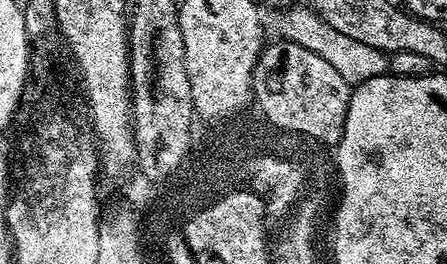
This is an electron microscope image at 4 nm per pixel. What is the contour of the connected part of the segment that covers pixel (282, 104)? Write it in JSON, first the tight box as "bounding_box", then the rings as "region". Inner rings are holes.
{"bounding_box":[253,38,353,139],"region":[[[285,38],[279,42],[269,42],[260,52],[255,69],[257,88],[253,91],[254,103],[262,113],[271,115],[276,123],[308,131],[308,134],[319,135],[320,139],[341,138],[353,92],[344,76],[347,74],[330,65],[330,61],[318,57],[318,53],[302,49],[302,45]]]}

